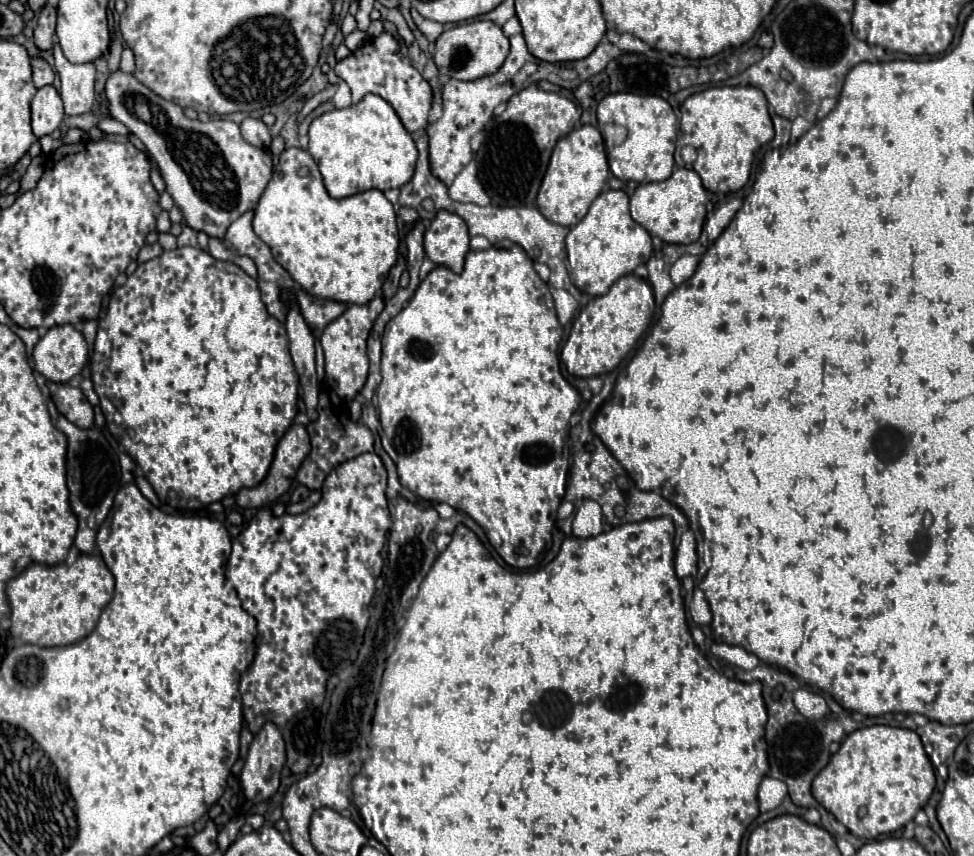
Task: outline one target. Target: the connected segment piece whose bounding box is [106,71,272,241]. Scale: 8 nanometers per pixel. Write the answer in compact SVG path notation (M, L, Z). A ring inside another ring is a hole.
M122 71L108 77L106 97L110 101L110 115L124 123L128 131L146 145L160 169L166 191L182 211L184 223L190 229L222 241L228 225L256 207L272 177L272 153L248 145L234 121L192 121L182 113L182 107L152 93L146 85L136 81L134 75Z

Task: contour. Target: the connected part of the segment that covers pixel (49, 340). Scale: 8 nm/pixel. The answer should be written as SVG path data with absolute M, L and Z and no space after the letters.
M70 323L50 327L34 347L34 361L36 371L48 381L66 383L78 375L88 361L86 339Z

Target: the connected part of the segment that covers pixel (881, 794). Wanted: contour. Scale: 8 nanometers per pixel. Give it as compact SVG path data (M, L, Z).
M872 725L846 735L838 753L814 777L812 795L852 835L874 839L912 821L916 811L928 803L934 785L934 767L918 733L904 727Z

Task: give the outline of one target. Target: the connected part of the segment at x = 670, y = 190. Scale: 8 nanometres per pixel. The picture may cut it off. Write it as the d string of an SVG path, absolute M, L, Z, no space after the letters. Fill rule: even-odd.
M678 167L666 181L638 185L629 200L632 219L666 243L694 243L702 233L707 204L707 190L698 173L686 167Z

